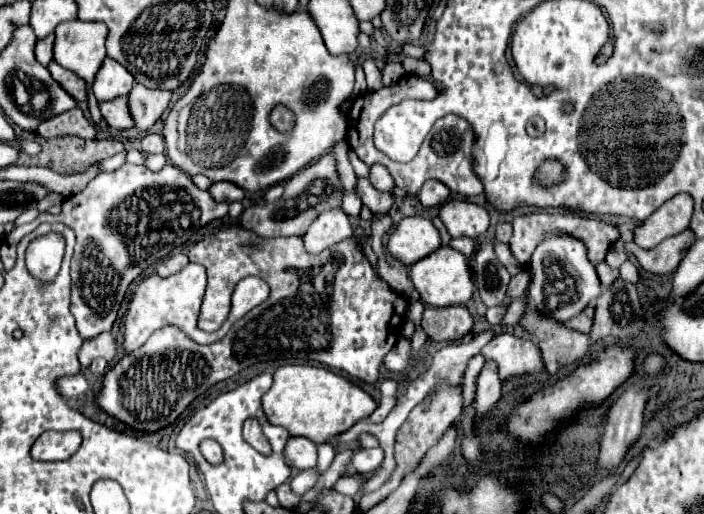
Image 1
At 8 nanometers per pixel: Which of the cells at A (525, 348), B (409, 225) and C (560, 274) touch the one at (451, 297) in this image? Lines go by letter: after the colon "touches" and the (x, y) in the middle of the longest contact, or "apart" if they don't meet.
A: apart
B: touches (427, 256)
C: apart

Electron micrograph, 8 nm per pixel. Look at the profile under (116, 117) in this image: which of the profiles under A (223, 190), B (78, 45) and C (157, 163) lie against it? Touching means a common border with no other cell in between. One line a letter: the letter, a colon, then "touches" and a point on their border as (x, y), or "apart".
A: apart
B: touches (100, 112)
C: apart

